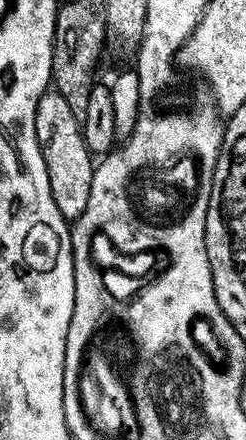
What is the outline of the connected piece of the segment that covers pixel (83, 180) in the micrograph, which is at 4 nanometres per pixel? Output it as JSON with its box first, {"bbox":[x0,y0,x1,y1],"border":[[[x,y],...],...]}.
{"bbox":[36,90,96,221],"border":[[[47,90],[46,94],[38,98],[36,137],[42,144],[42,156],[48,169],[56,209],[60,209],[67,221],[79,219],[88,205],[88,193],[92,193],[96,163],[86,147],[81,122],[74,116],[72,109],[68,109],[68,101],[64,101],[62,94],[56,90]]]}

